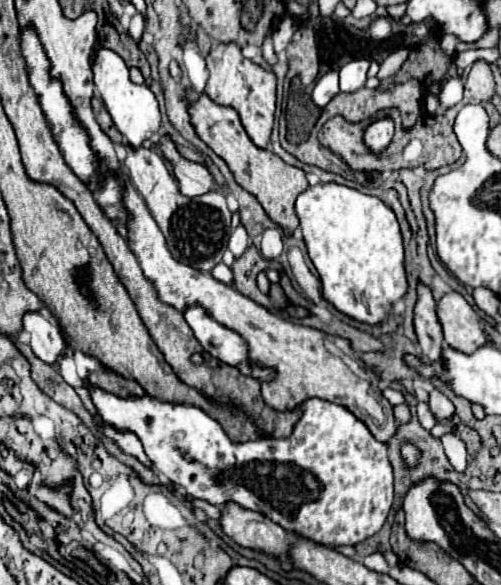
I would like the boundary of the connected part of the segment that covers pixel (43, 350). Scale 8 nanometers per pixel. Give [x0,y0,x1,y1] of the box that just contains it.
[24,313,68,367]

